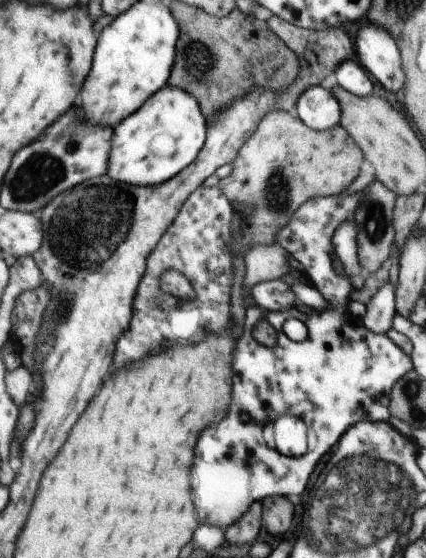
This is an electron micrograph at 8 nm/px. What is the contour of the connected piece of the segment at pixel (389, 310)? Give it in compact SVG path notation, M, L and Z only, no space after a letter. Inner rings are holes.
M385 282L373 295L366 305L366 312L362 319L363 325L376 334L385 334L392 328L396 311L396 287Z

